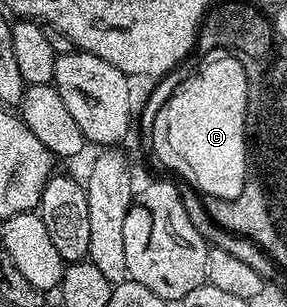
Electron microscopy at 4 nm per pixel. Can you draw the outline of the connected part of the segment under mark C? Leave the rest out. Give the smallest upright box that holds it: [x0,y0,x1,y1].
[148,69,248,197]

